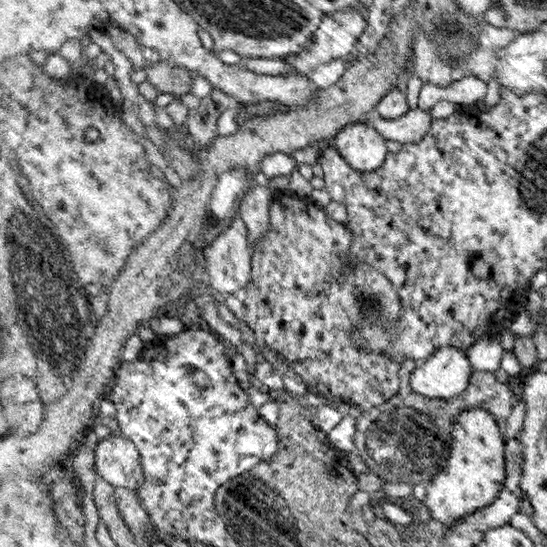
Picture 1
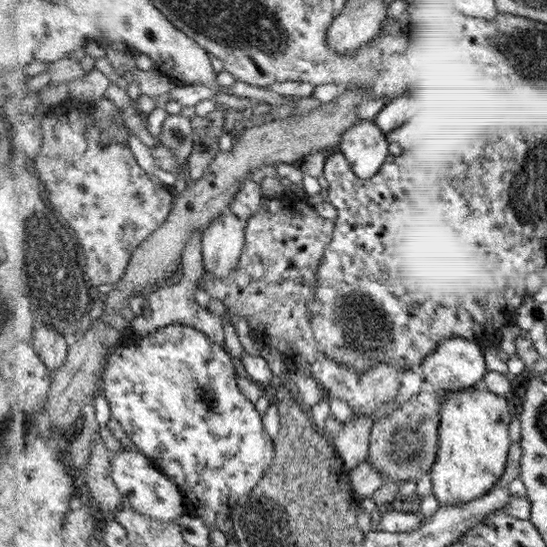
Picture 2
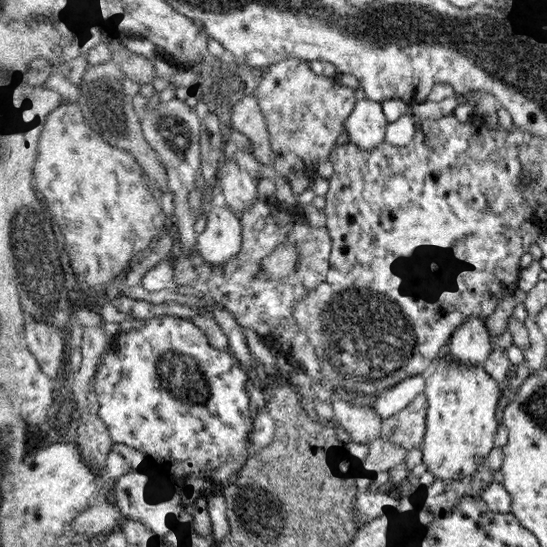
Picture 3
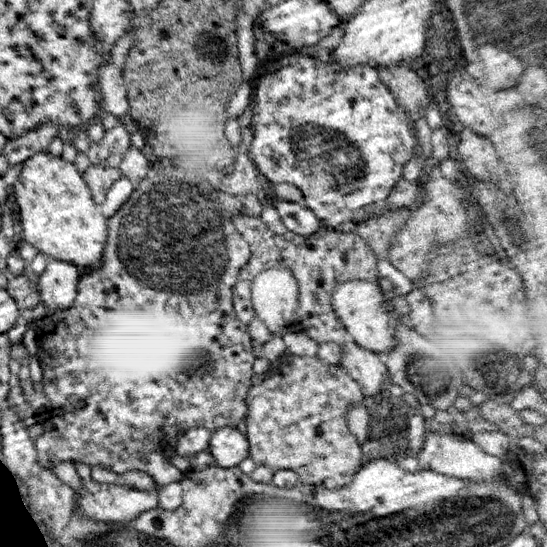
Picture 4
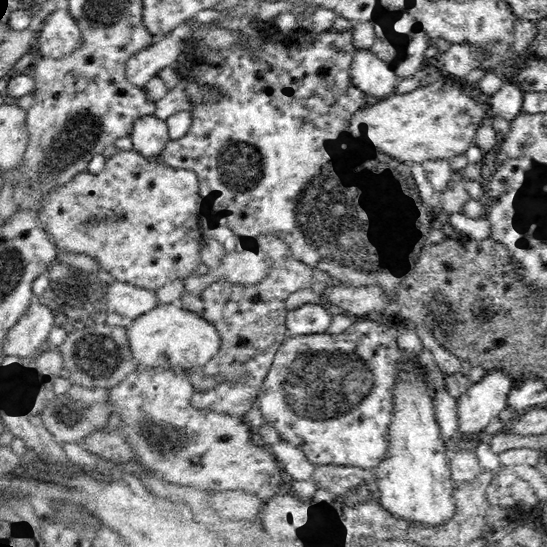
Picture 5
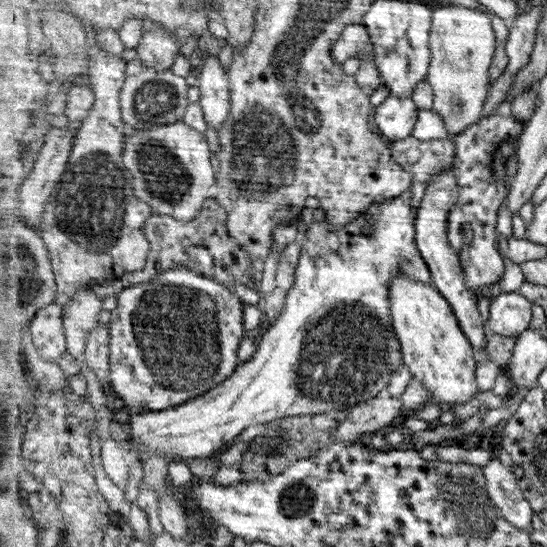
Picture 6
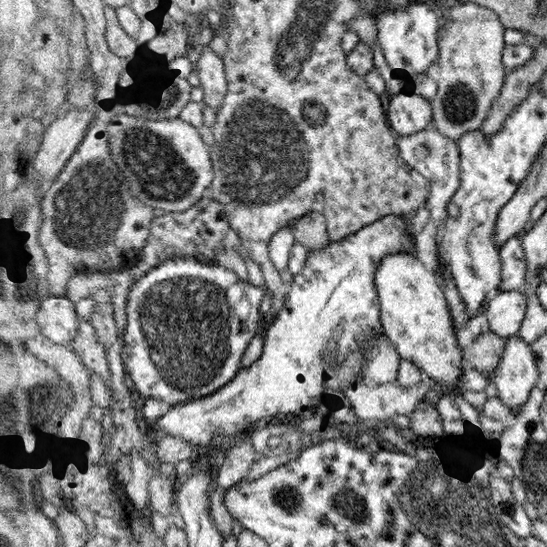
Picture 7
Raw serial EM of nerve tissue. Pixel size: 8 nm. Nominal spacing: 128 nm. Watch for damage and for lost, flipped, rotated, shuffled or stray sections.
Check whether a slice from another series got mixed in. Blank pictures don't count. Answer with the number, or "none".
none

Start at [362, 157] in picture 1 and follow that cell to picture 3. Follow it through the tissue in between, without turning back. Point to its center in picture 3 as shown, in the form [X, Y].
[368, 125]

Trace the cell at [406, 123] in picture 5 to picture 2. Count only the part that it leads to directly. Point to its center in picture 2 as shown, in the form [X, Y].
[476, 446]

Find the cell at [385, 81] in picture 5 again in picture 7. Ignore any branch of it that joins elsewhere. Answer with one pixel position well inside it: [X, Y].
[506, 311]

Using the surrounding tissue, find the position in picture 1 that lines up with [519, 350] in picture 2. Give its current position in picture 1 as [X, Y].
[513, 349]

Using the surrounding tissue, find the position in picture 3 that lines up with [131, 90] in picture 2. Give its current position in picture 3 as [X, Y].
[135, 80]

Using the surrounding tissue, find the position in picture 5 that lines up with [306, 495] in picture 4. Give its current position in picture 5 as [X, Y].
[69, 184]

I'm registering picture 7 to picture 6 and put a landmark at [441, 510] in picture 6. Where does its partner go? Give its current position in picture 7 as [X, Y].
[434, 512]

